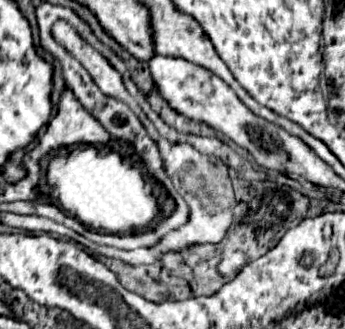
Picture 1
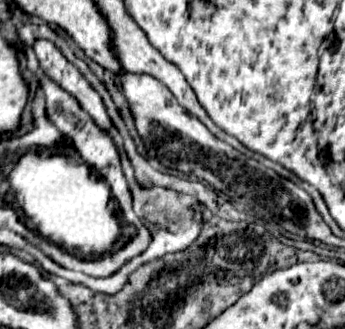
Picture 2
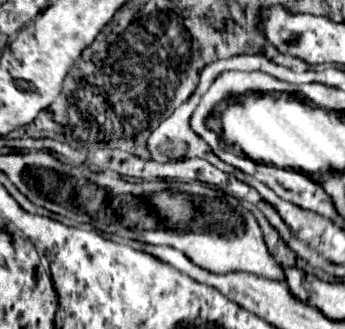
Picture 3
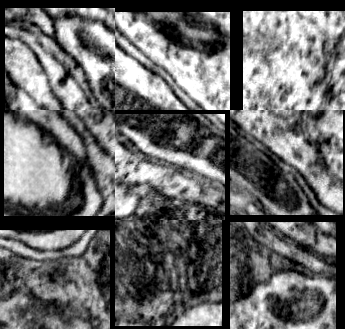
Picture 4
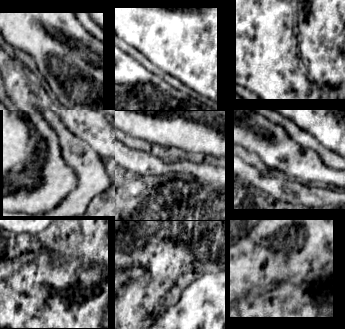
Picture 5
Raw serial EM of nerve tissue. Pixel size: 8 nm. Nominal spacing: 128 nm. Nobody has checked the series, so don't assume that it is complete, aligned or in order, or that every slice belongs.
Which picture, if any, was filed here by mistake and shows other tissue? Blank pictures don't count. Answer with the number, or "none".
none

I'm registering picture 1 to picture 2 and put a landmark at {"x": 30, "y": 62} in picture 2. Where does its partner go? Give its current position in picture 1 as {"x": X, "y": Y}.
{"x": 31, "y": 47}

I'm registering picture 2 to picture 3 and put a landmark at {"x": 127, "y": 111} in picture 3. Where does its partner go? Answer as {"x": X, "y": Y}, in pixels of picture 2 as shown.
{"x": 196, "y": 254}

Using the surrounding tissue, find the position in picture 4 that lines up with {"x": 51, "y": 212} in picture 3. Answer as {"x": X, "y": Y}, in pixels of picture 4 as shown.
{"x": 282, "y": 168}

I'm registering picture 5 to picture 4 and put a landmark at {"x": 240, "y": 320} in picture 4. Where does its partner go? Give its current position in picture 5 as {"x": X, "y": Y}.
{"x": 234, "y": 268}

